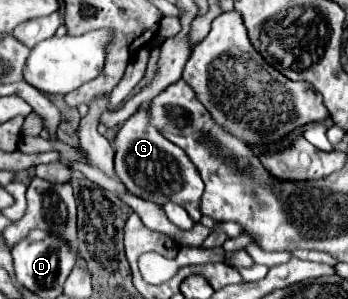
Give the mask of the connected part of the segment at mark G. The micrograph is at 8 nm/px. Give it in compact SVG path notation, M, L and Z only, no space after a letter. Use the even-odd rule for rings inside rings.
M150 102L142 104L136 114L132 114L118 130L114 138L114 148L116 148L116 176L124 182L130 194L150 200L156 204L166 204L166 202L176 202L186 208L190 218L194 222L200 222L200 196L204 182L196 170L196 166L190 162L188 154L166 140L158 128L150 124Z

